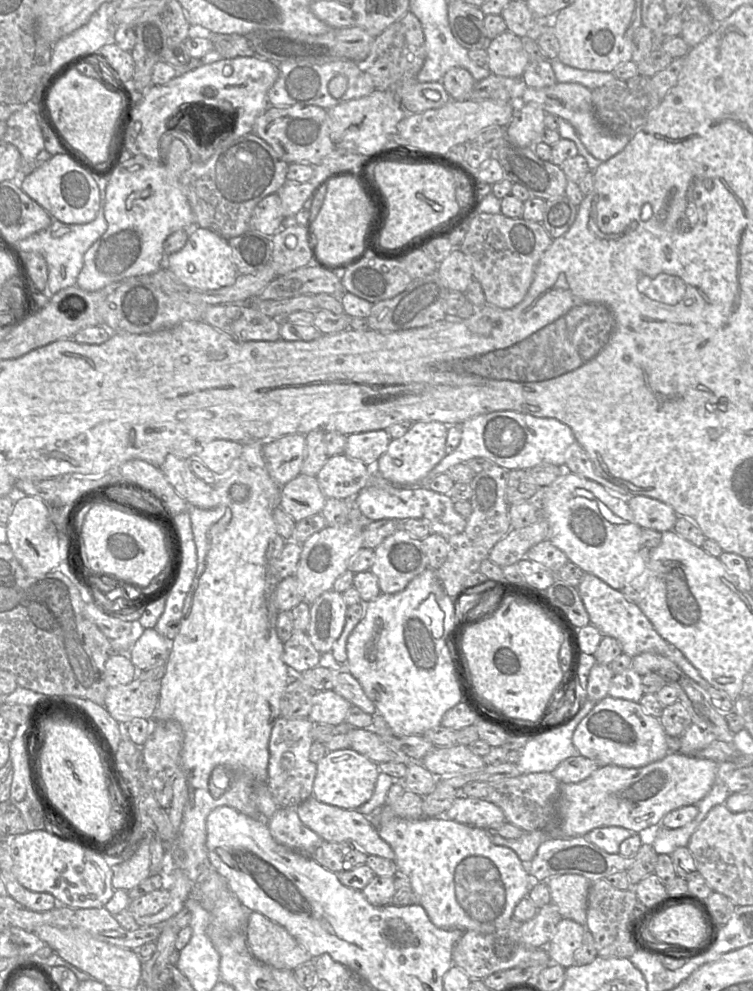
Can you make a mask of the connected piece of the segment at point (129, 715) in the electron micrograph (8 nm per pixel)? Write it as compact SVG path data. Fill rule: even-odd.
M134 679L126 685L109 687L104 706L120 724L128 724L136 718L151 720L158 704L160 690L160 680Z

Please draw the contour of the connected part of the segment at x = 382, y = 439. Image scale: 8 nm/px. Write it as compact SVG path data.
M386 429L347 435L345 454L361 460L367 466L374 465L388 449L391 437Z

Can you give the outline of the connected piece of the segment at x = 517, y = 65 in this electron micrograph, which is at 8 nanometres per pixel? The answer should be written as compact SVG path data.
M506 30L486 45L487 68L492 74L521 78L530 60L524 49L524 39Z

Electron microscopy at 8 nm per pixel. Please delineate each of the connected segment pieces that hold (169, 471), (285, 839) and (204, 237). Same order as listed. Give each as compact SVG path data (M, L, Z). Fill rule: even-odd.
M168 454L159 468L190 507L212 509L219 504L219 496L213 485L204 482L193 473L189 460Z
M280 807L269 820L265 821L278 843L305 855L311 855L311 852L324 841L301 822L296 808Z
M195 226L189 231L189 237L182 249L166 256L165 268L182 284L202 291L230 286L239 274L232 259L228 239L208 228L199 226Z

